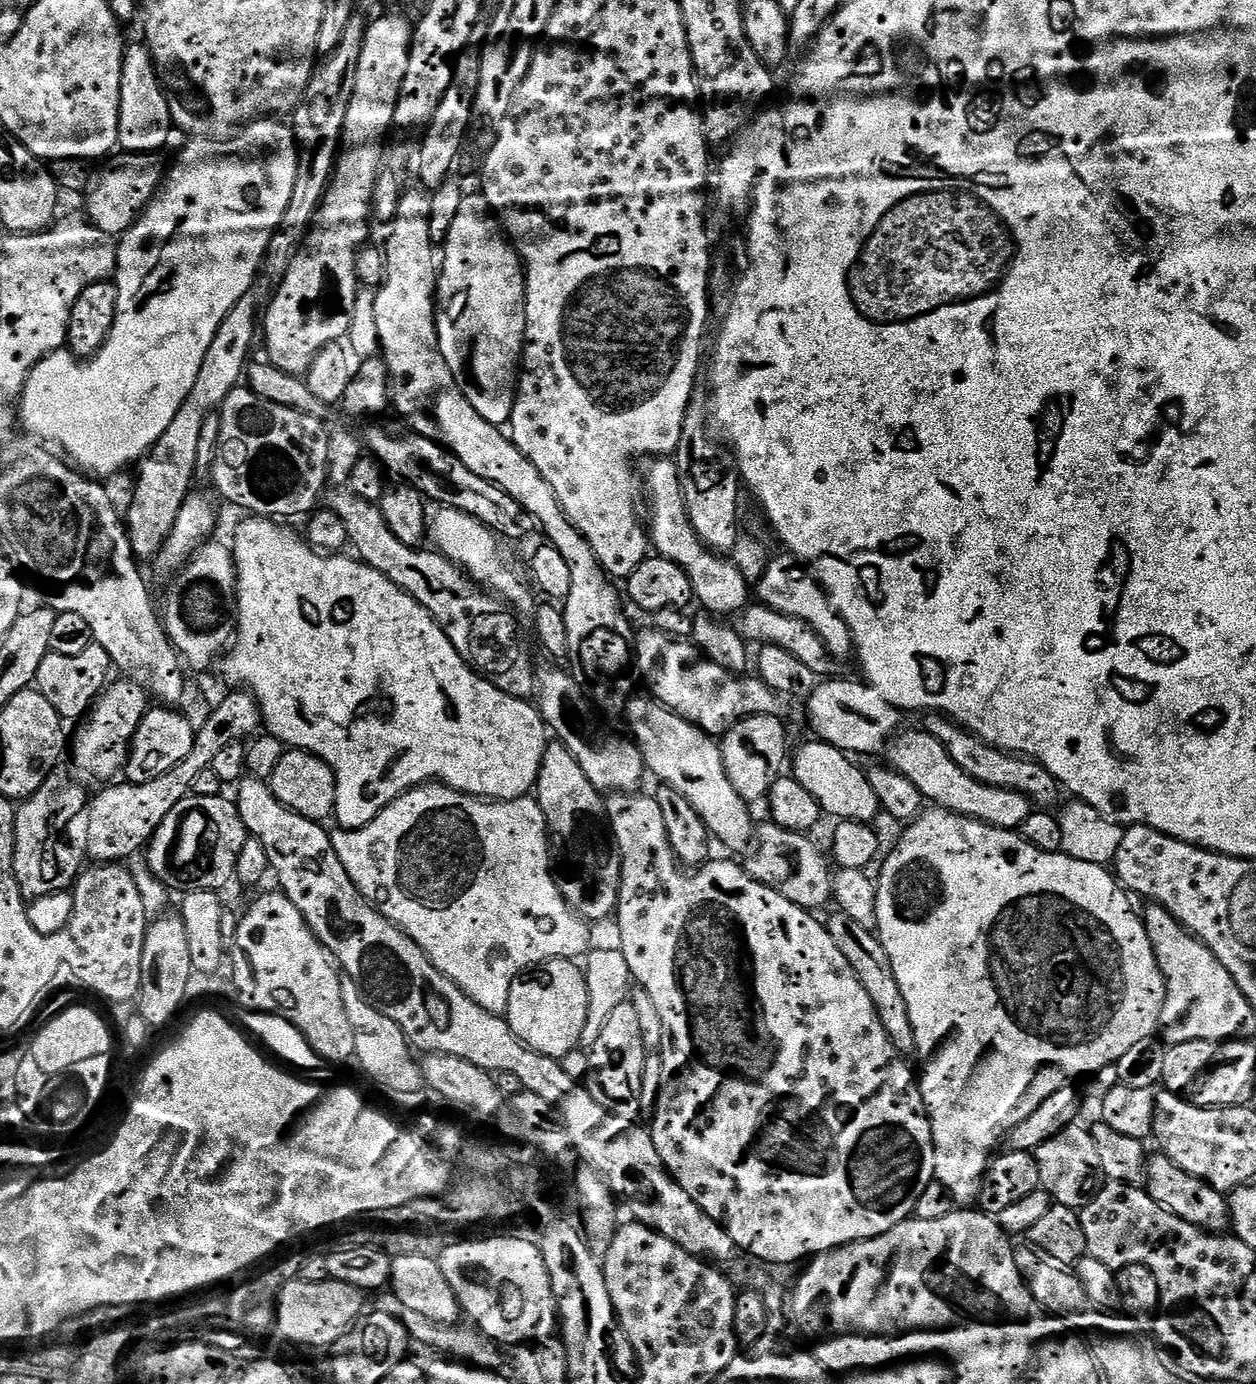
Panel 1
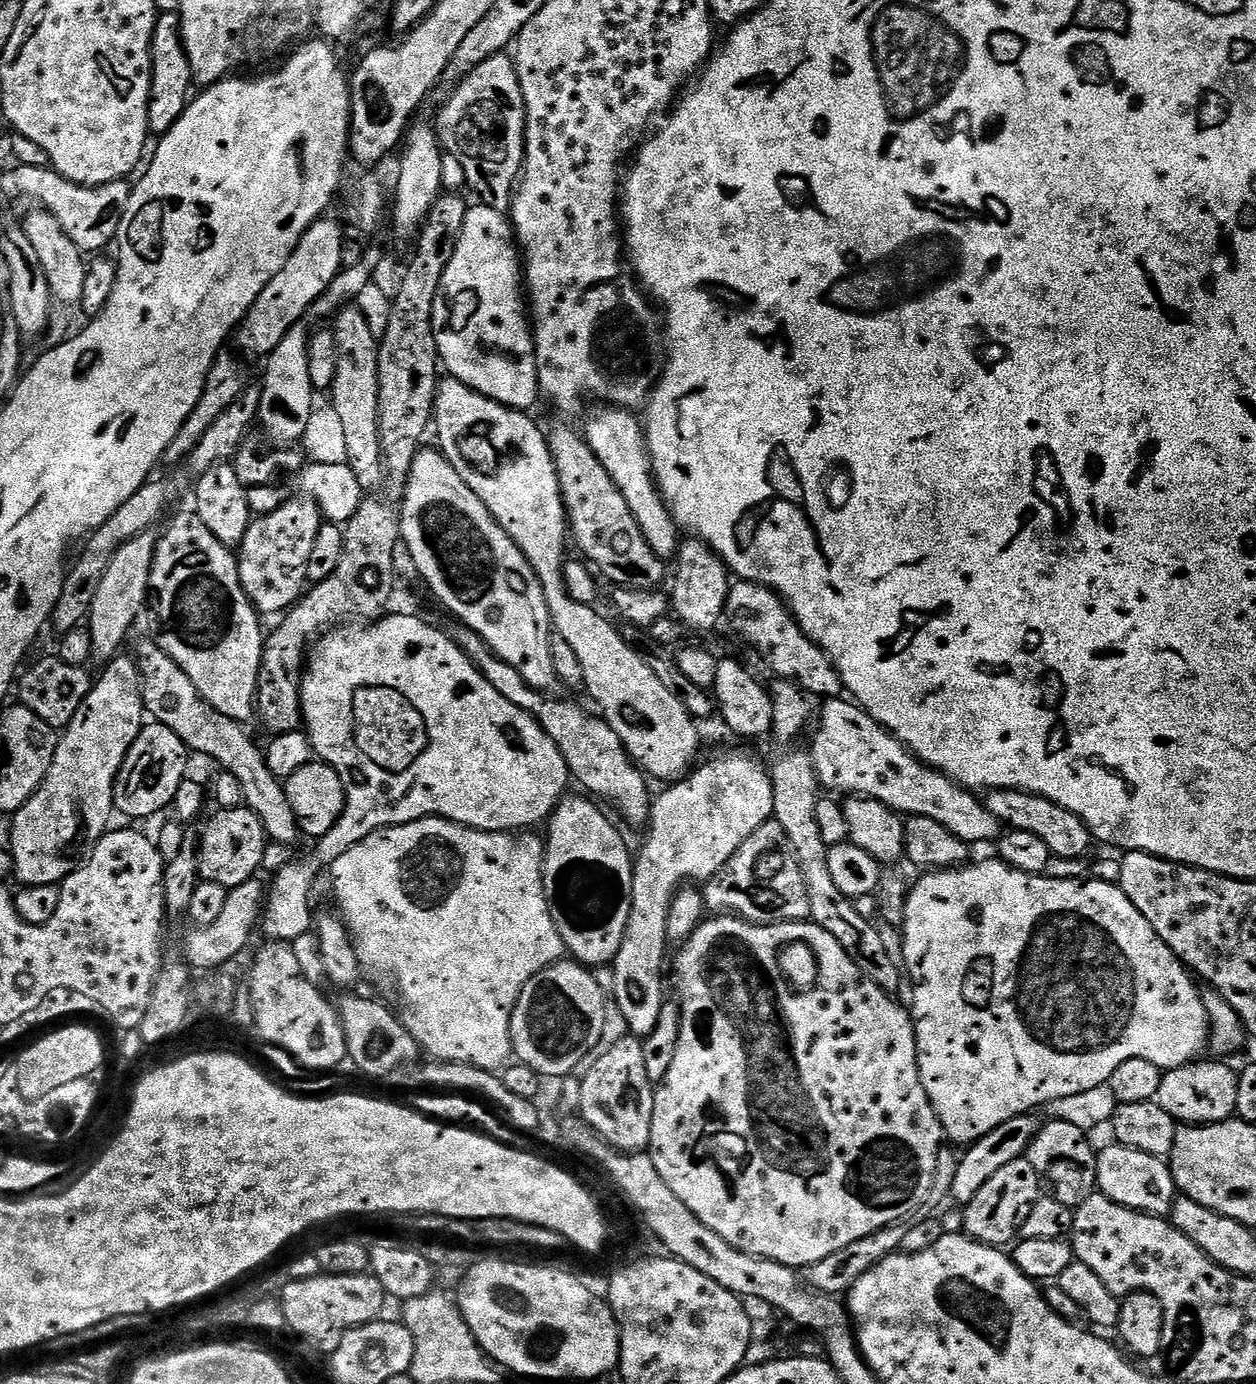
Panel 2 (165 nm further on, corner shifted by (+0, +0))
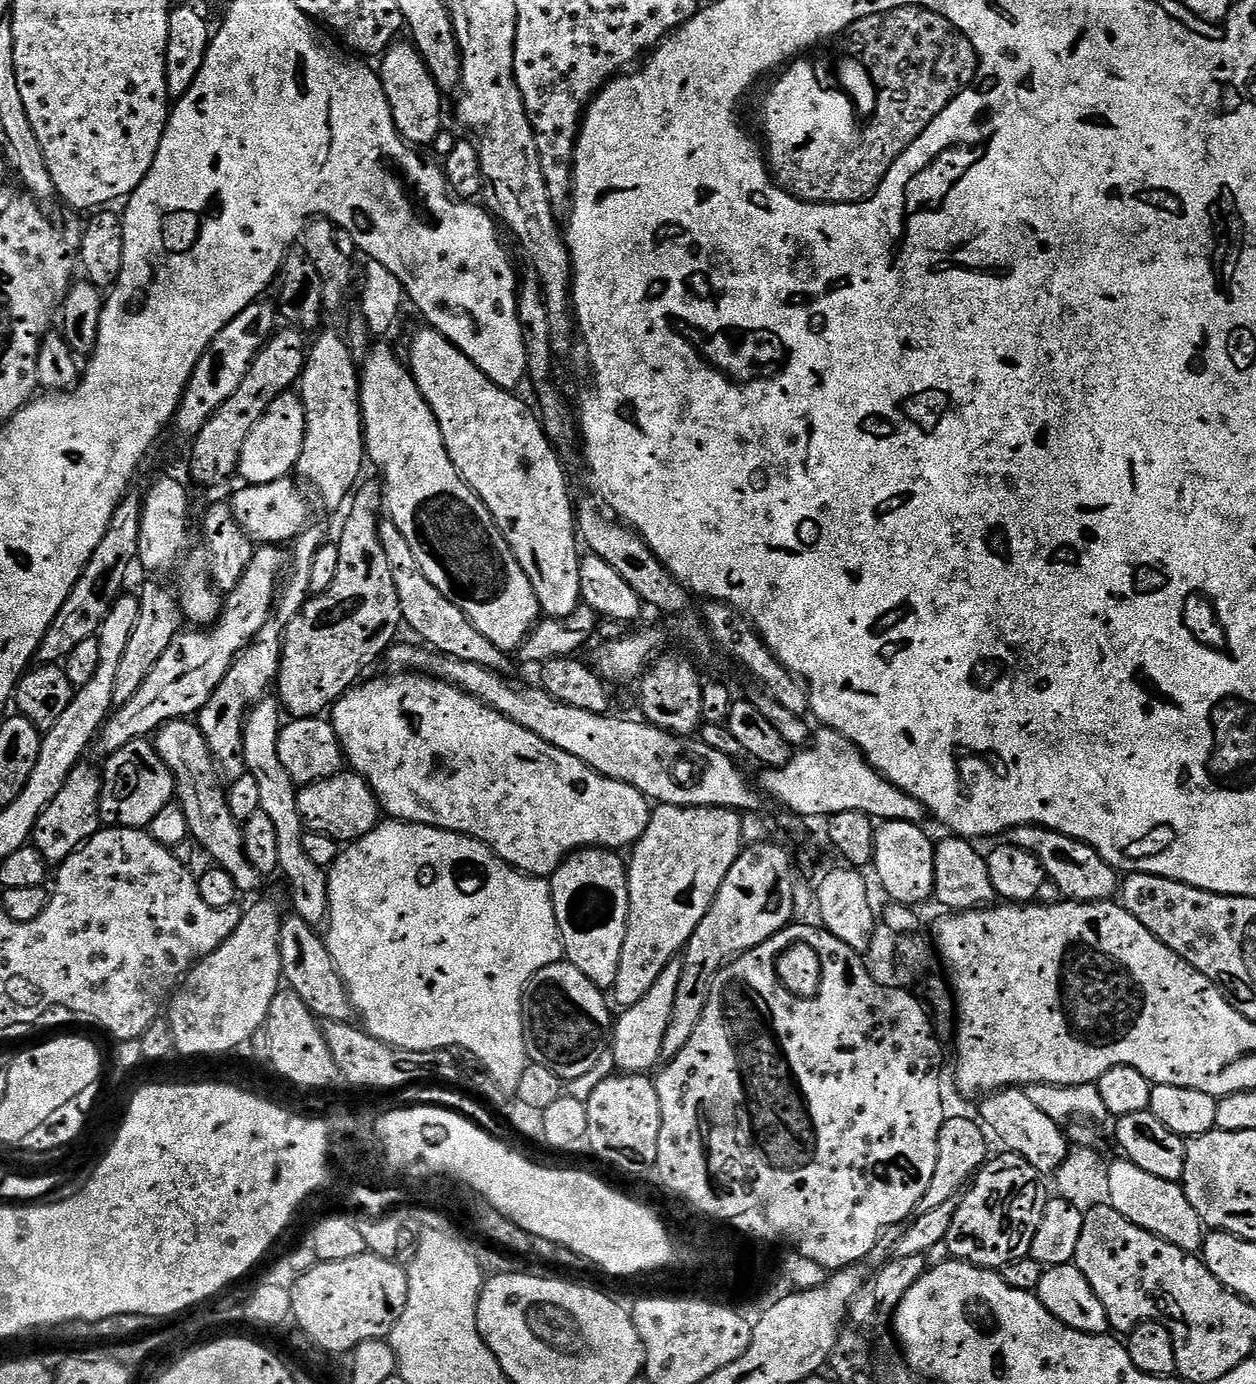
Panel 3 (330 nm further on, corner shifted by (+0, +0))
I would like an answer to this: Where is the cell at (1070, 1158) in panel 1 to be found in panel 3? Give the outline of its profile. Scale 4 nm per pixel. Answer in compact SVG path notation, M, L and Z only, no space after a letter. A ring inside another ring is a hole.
M1019 1087L1005 1088L985 1095L980 1102L979 1119L992 1136L996 1135L1005 1144L1003 1147L1007 1151L1026 1158L1026 1162L1030 1162L1030 1166L1034 1166L1041 1174L1055 1174L1059 1170L1069 1154L1070 1140L1068 1144L1067 1138L1064 1137L1064 1128L1046 1114L1042 1114L1042 1111L1030 1102L1024 1090Z

